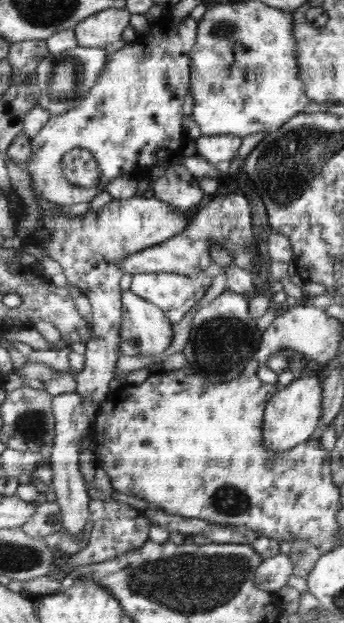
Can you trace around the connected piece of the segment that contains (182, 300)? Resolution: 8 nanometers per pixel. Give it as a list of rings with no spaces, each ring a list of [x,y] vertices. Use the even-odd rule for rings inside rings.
[[[216,269],[205,271],[194,277],[186,277],[174,273],[141,273],[134,275],[129,290],[136,296],[155,304],[161,308],[166,318],[173,324],[182,320],[185,314],[204,296],[210,287],[212,279],[217,276]]]

